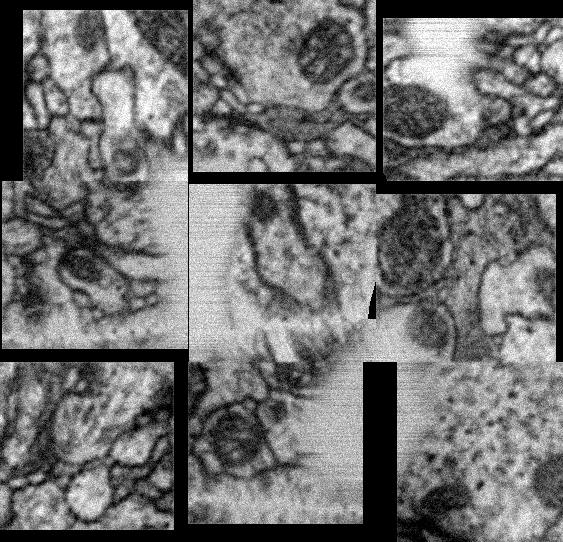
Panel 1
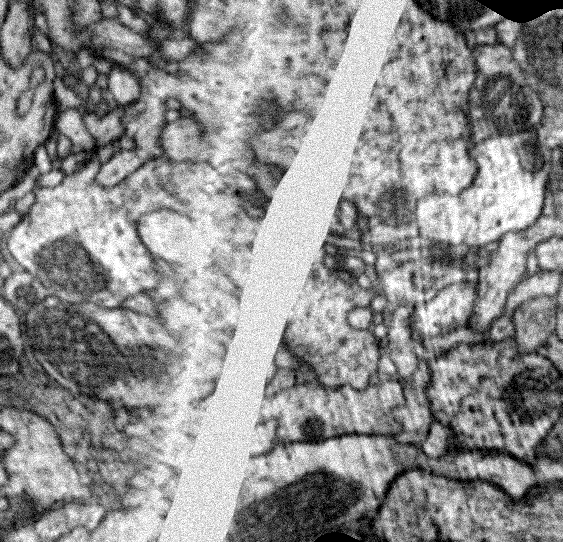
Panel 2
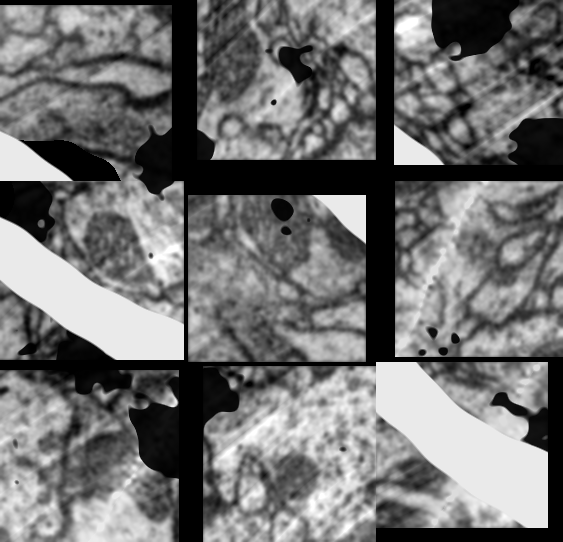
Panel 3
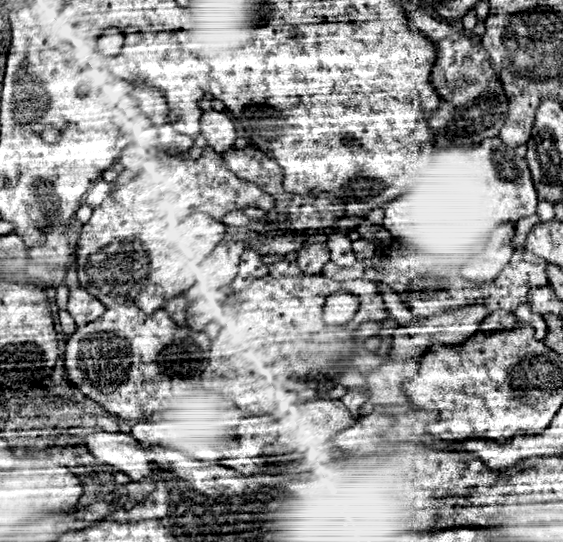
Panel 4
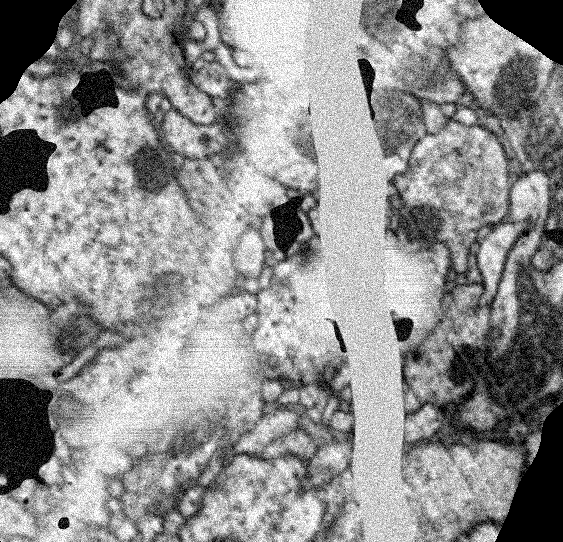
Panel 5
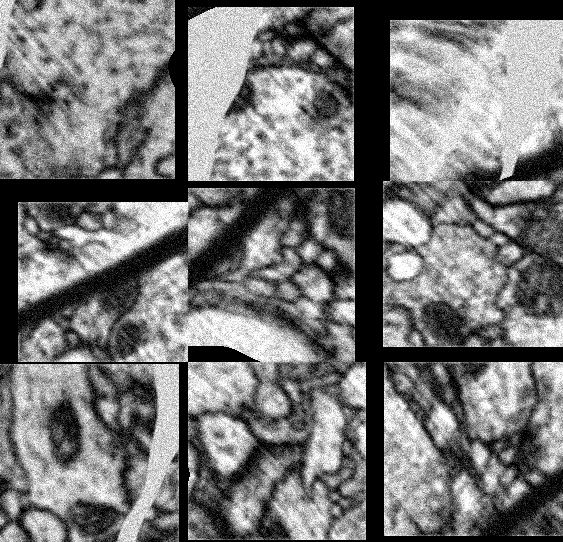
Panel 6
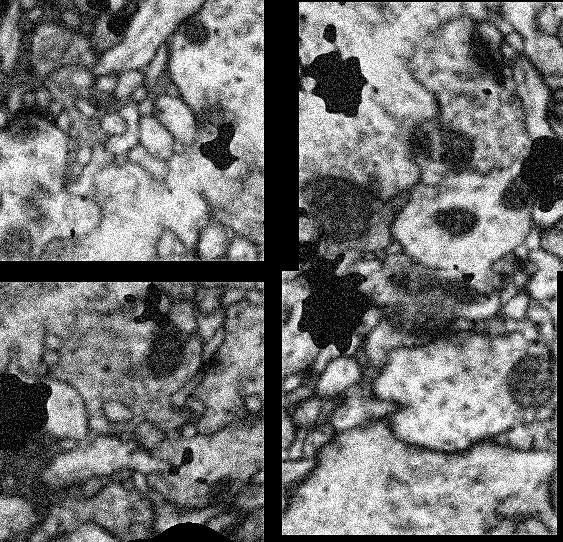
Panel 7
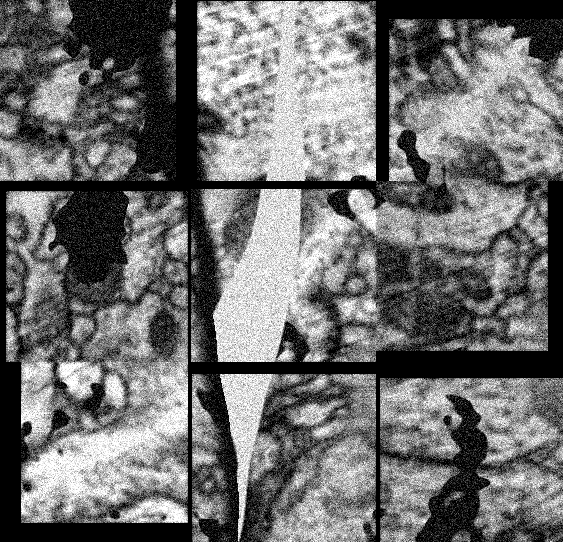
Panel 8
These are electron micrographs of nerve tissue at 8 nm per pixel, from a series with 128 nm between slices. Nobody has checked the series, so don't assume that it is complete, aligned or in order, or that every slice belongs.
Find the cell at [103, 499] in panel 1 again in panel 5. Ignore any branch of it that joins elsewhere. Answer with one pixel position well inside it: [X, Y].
[264, 195]

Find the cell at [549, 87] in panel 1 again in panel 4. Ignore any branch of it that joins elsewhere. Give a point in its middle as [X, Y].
[152, 103]

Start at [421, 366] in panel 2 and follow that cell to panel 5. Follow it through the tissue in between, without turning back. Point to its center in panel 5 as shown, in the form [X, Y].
[430, 420]

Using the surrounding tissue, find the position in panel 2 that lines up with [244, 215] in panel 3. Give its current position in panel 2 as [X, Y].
[31, 347]

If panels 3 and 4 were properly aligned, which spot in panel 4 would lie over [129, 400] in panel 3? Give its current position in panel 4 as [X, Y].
[496, 39]

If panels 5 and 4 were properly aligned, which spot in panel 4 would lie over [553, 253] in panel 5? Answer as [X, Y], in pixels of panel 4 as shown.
[129, 488]

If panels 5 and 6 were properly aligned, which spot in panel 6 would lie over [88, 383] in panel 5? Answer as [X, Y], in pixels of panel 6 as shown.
[107, 488]

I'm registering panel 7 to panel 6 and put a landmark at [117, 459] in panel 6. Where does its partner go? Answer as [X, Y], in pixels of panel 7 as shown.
[475, 170]

